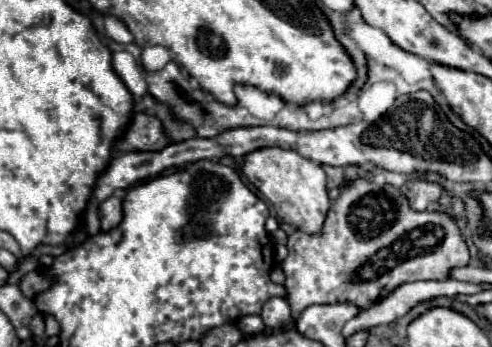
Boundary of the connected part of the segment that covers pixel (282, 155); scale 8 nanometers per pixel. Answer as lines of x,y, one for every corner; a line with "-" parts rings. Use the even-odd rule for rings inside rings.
270,146
270,148
258,148
246,154
240,162
240,168
242,168
242,174
248,178
248,182
254,184
262,192
262,196
274,204
274,208
278,210
284,222
288,222
290,226
306,234
314,234
322,228
326,210
330,208
330,200
326,194
326,174
320,164
308,158
302,158
294,150
282,150
278,146
-
282,202
288,202
292,206
292,216
282,214
280,210

